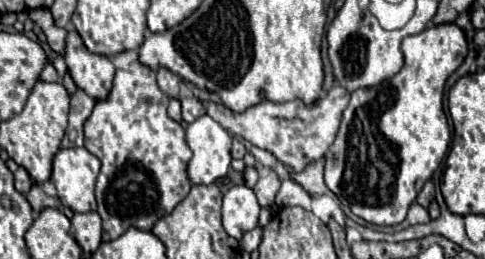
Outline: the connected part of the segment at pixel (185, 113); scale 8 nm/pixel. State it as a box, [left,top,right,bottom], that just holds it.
[180,97,206,123]

